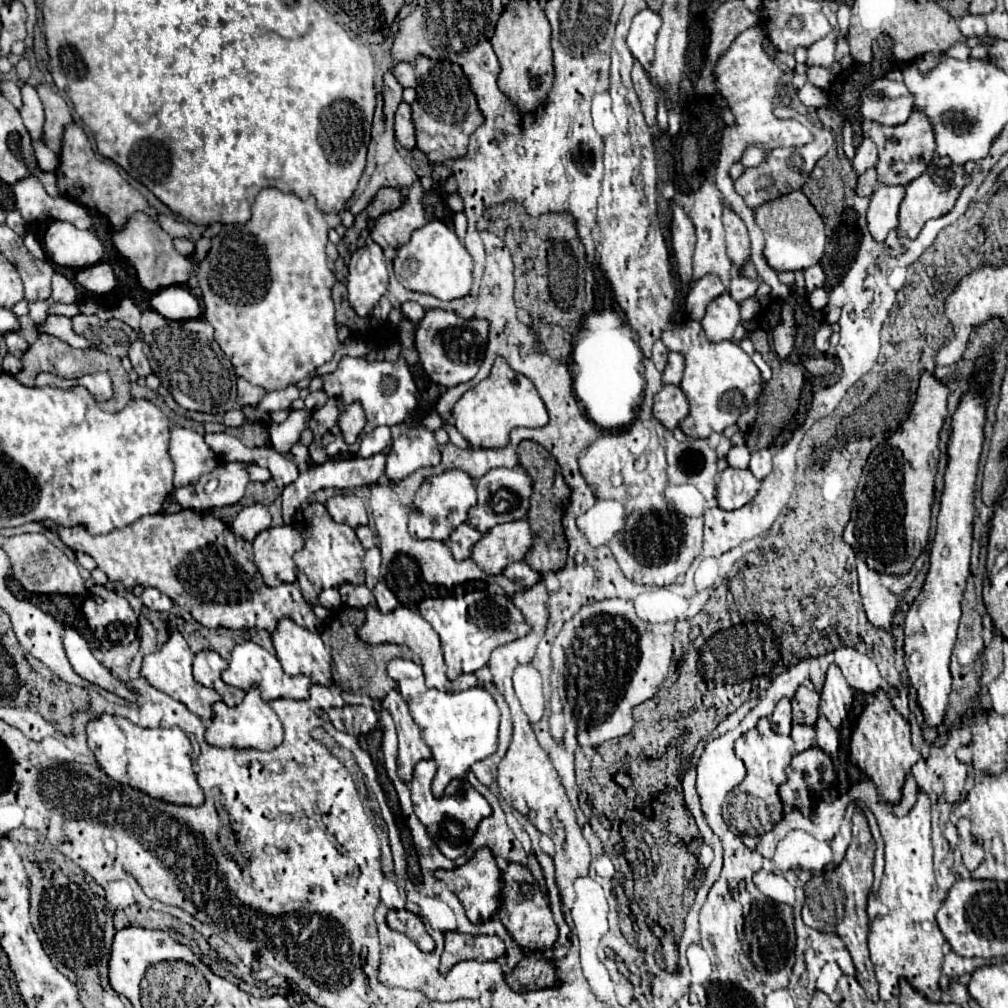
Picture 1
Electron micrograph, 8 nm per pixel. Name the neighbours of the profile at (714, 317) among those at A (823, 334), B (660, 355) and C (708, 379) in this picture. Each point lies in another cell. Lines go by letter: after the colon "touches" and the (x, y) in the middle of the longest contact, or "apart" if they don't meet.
A: apart
B: apart
C: touches (710, 339)

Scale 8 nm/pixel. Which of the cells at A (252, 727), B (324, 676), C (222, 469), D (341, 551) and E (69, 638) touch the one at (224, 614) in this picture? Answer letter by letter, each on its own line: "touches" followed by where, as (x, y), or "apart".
A: apart
B: touches (295, 623)
C: touches (194, 509)
D: touches (303, 594)
E: apart

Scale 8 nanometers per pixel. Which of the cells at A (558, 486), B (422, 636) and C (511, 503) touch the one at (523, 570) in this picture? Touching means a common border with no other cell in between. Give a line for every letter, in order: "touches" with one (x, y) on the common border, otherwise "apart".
A: touches (531, 567)
B: apart
C: apart

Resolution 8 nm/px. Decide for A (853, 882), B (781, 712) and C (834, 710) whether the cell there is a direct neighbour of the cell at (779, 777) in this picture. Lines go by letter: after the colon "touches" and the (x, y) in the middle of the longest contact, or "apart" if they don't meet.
A: apart
B: touches (776, 731)
C: apart

